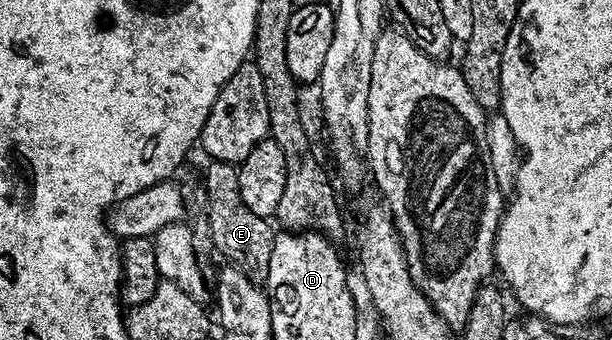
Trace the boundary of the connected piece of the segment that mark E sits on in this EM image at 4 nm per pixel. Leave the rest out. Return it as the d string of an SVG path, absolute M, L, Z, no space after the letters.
M206 163L207 171L203 174L203 190L207 193L207 226L211 229L211 242L227 257L226 261L235 266L249 280L260 284L266 283L269 272L269 256L273 256L273 244L276 231L271 230L272 223L268 219L257 216L241 200L241 184L236 163Z

